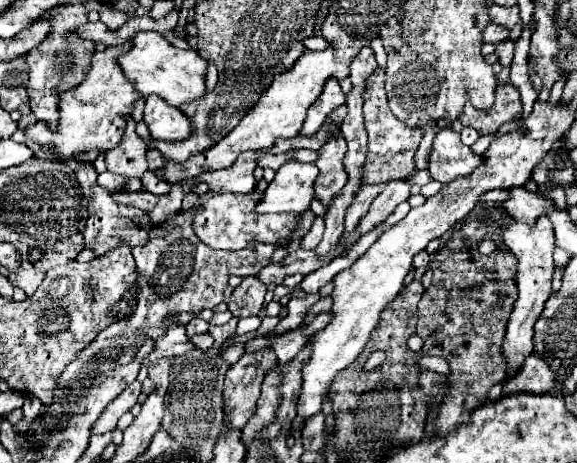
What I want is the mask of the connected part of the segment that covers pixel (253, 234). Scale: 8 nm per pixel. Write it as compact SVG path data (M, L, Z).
M252 191L250 195L236 195L236 193L222 193L206 199L196 207L194 213L194 233L196 237L206 243L212 249L224 249L224 251L238 251L248 247L250 243L282 243L292 237L294 229L298 227L300 215L260 215L256 213L256 205L262 201L260 191Z

